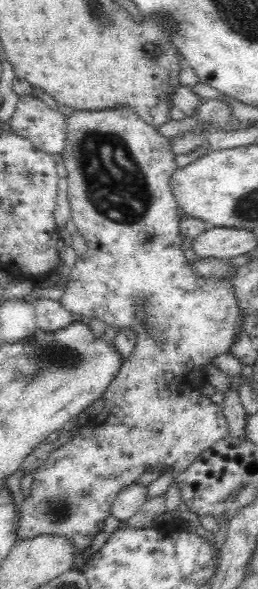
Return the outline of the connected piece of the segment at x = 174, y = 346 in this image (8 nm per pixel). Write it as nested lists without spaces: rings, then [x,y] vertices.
[[[114,105],[113,107],[96,110],[77,110],[67,116],[66,125],[68,125],[68,136],[64,152],[62,152],[62,159],[69,172],[67,176],[68,201],[74,223],[87,242],[87,251],[82,258],[77,258],[60,302],[75,318],[85,322],[97,318],[105,322],[106,326],[114,328],[117,334],[132,328],[132,331],[136,333],[136,346],[132,354],[130,354],[130,358],[120,365],[120,368],[103,392],[106,407],[103,410],[101,422],[98,423],[97,421],[97,424],[93,424],[91,427],[80,427],[76,436],[72,436],[64,445],[55,448],[54,452],[33,472],[34,481],[31,493],[21,505],[16,534],[19,539],[39,537],[43,534],[66,535],[66,537],[72,539],[78,556],[81,556],[85,550],[89,550],[95,534],[102,530],[104,520],[111,512],[112,503],[120,489],[138,481],[146,465],[163,464],[172,467],[175,472],[183,471],[194,458],[200,456],[204,449],[229,434],[222,403],[213,403],[208,399],[208,390],[199,376],[203,366],[210,359],[229,350],[236,334],[234,327],[239,318],[239,310],[236,306],[236,297],[234,296],[232,285],[227,278],[200,278],[196,276],[191,264],[188,264],[184,258],[183,248],[181,247],[182,241],[179,236],[180,222],[176,209],[176,200],[169,187],[169,178],[174,169],[178,167],[174,162],[176,154],[171,149],[170,139],[156,132],[153,126],[143,121],[140,115],[128,105],[120,105],[119,107]]]

